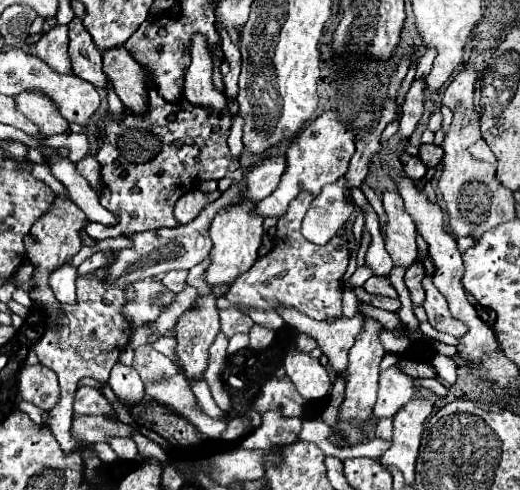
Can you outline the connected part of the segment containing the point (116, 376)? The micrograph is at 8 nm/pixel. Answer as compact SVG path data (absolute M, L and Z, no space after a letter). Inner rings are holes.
M117 363L111 369L111 377L107 383L113 389L113 393L117 395L117 399L125 405L137 405L145 397L143 381L133 367Z

